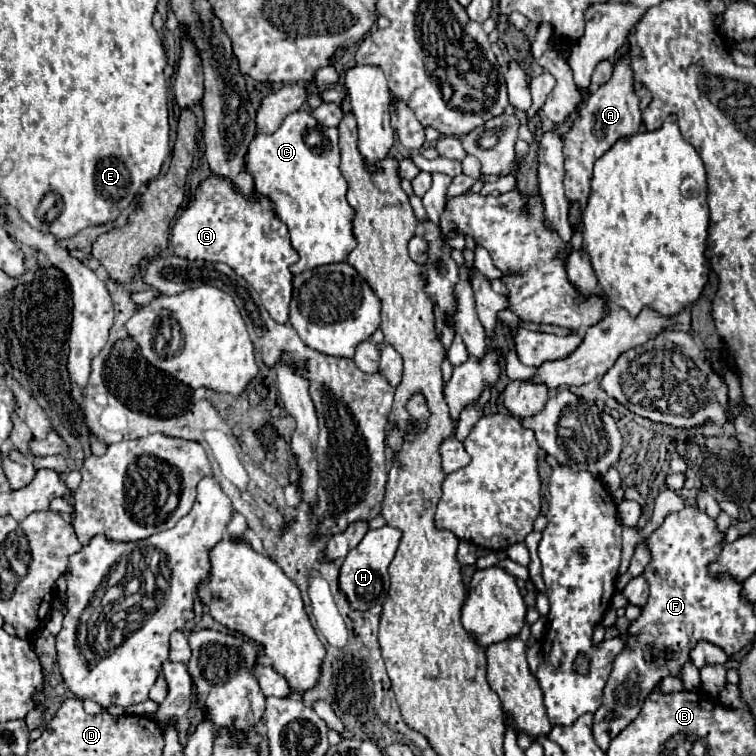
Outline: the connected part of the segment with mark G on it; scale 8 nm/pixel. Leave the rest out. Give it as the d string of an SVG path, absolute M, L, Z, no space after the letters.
M211 175L197 187L195 201L177 219L171 231L171 247L177 257L229 265L261 295L265 309L277 323L289 323L289 265L297 263L299 255L289 243L287 225L275 217L269 199L255 195L255 201L247 201L229 185L229 181Z

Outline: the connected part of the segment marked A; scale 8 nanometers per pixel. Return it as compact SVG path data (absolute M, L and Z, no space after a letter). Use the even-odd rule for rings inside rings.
M621 57L613 69L613 77L609 83L597 87L587 105L581 107L579 121L571 127L571 131L563 137L563 153L565 153L565 195L569 201L577 201L581 211L587 205L587 197L591 195L591 169L593 163L619 141L619 137L631 137L639 133L641 127L641 111L639 99L633 93L633 75L627 65L627 59Z

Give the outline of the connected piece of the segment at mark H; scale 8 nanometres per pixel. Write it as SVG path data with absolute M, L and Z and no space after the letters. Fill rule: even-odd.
M381 527L381 529L369 529L367 535L361 539L361 543L349 551L349 555L345 557L343 565L341 565L341 573L339 573L339 587L341 591L347 595L349 603L353 609L371 609L371 611L379 611L385 597L387 597L387 589L389 589L389 565L395 557L395 549L399 547L401 541L401 533L395 527Z

